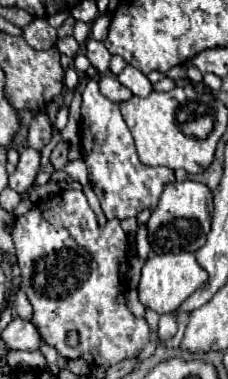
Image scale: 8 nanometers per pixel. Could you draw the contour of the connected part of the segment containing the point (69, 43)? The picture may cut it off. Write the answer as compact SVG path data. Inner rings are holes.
M62 37L56 41L56 49L68 57L74 57L78 53L78 45L76 45L76 39L74 37Z

